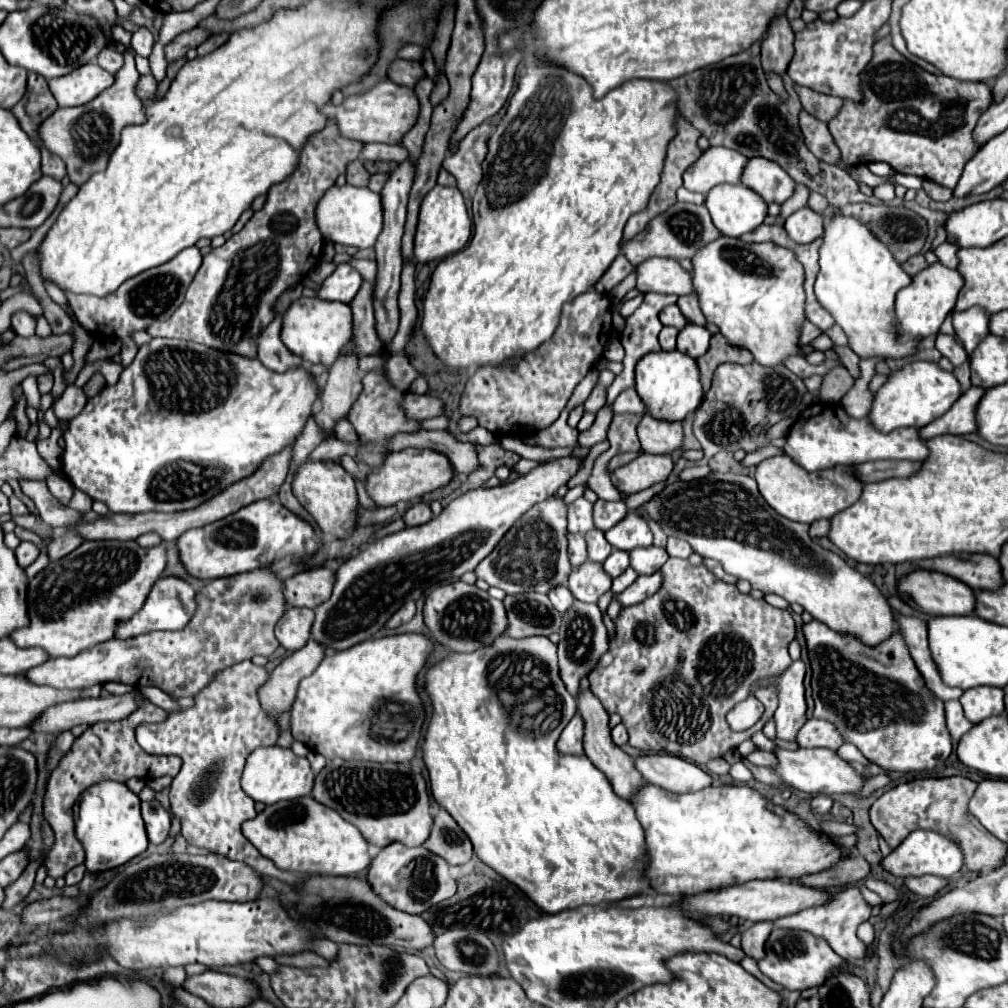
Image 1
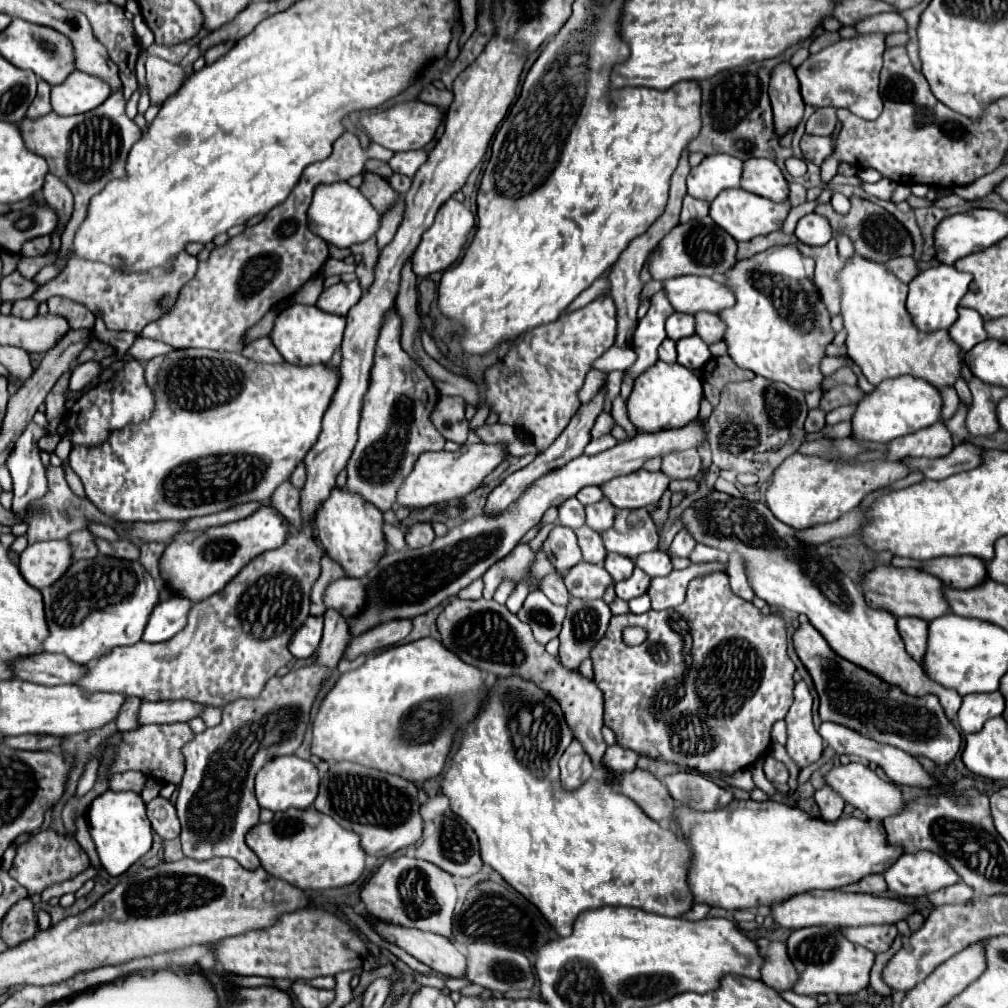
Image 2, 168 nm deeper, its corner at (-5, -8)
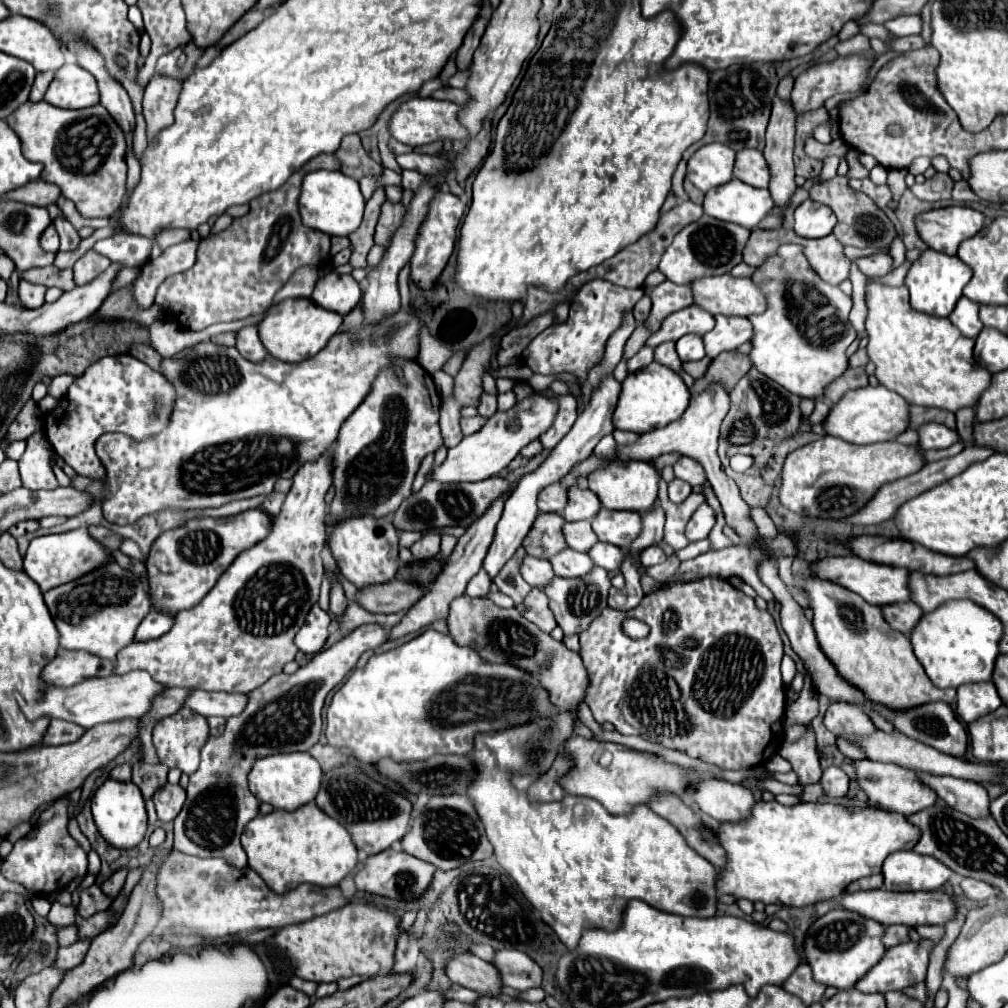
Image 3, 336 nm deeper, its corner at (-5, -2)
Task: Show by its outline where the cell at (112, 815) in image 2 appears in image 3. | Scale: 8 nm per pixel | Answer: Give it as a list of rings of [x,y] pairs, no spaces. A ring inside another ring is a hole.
[[[107,778],[95,792],[93,802],[93,820],[101,832],[101,836],[115,848],[129,850],[135,848],[147,832],[147,812],[145,812],[145,800],[141,796],[141,790],[133,782],[119,782],[113,778]]]

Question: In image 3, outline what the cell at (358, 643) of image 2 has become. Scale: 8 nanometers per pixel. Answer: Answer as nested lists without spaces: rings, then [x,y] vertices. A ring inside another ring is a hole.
[[[377,624],[359,626],[357,630],[349,632],[343,640],[333,644],[331,648],[315,654],[307,662],[307,666],[301,666],[295,674],[289,674],[289,676],[277,674],[267,684],[259,686],[257,690],[253,690],[249,694],[247,708],[239,716],[233,716],[227,720],[225,734],[219,738],[211,736],[201,750],[201,764],[199,764],[197,772],[189,776],[187,802],[185,802],[183,810],[179,812],[179,816],[175,818],[175,850],[183,852],[183,854],[199,856],[199,858],[213,858],[213,856],[217,858],[219,856],[219,858],[231,862],[233,866],[239,866],[239,868],[247,866],[247,854],[241,848],[239,836],[241,836],[245,824],[259,814],[259,800],[247,788],[247,774],[251,772],[253,762],[263,756],[277,754],[277,752],[307,752],[309,748],[313,748],[321,738],[321,728],[323,728],[321,708],[323,708],[325,696],[351,672],[351,668],[355,668],[359,656],[365,650],[381,646],[383,640],[387,640],[385,628],[381,628]]]

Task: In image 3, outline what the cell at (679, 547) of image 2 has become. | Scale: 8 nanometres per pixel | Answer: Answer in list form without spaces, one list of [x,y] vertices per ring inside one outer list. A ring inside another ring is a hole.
[[[709,504],[699,506],[699,510],[691,516],[691,520],[689,520],[689,524],[687,524],[687,530],[685,530],[687,538],[689,538],[691,542],[707,538],[707,534],[709,534],[711,528],[715,526],[715,520],[717,520],[717,518],[715,518],[715,510],[713,510]]]

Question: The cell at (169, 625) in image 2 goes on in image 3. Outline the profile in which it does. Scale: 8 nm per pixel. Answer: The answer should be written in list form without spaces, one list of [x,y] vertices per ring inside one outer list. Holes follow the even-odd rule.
[[[151,610],[147,614],[147,618],[141,622],[141,626],[135,632],[135,640],[137,642],[145,642],[145,640],[155,640],[159,636],[163,636],[165,632],[169,632],[173,626],[173,618],[165,612],[157,612]]]

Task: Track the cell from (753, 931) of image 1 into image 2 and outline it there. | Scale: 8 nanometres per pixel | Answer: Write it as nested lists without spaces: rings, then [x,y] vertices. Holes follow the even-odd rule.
[[[771,942],[763,952],[763,966],[761,966],[761,980],[775,990],[789,990],[795,984],[795,968],[787,956],[783,942]]]

